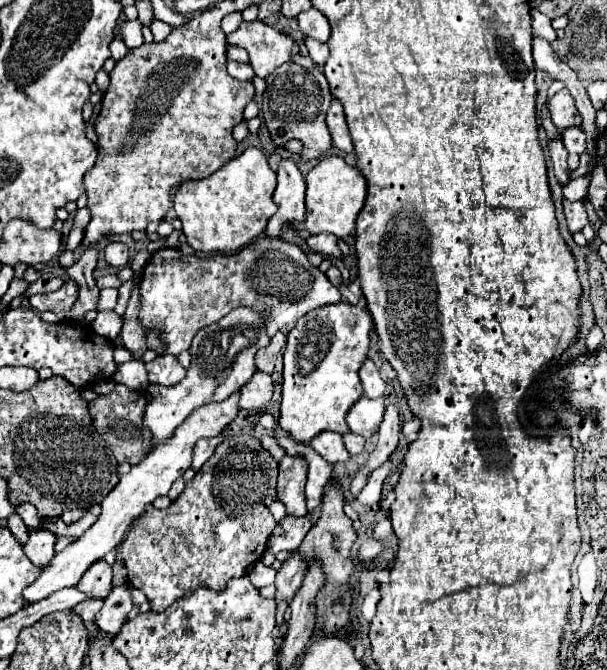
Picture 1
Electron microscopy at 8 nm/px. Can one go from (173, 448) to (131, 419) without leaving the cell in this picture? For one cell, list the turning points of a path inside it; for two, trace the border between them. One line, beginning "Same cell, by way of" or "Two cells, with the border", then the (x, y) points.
Two cells, with the border (133, 466), (135, 464), (139, 464), (139, 462), (142, 462), (149, 455), (149, 452), (151, 452), (154, 446)

